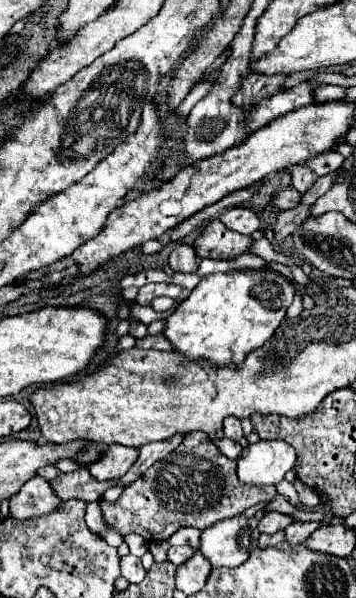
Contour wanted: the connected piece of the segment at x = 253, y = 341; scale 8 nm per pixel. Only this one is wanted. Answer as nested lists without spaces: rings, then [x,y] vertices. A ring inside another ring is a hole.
[[[242,269],[242,271],[230,271],[230,273],[214,273],[202,277],[202,281],[196,285],[196,289],[184,299],[174,313],[164,323],[164,337],[172,343],[174,351],[184,355],[188,361],[204,359],[210,367],[218,365],[240,365],[244,363],[246,355],[258,347],[262,347],[272,333],[278,329],[282,319],[286,317],[286,309],[290,307],[294,299],[294,283],[286,277],[266,271],[266,269]]]

